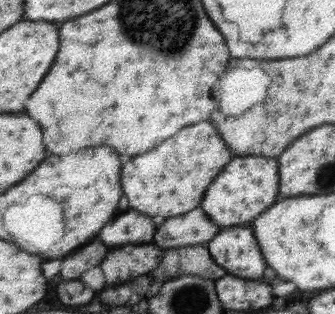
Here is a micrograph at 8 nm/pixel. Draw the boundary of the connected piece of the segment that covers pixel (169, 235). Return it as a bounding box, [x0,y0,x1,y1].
[154,208,219,249]

